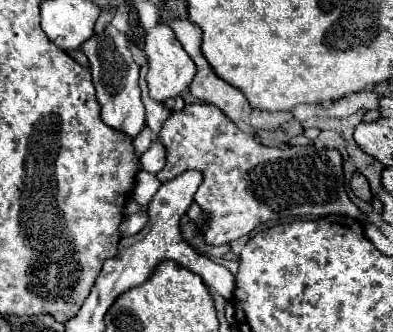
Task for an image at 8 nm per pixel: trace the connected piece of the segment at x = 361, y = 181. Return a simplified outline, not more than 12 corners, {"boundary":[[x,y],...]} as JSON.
{"boundary":[[358,171],[352,175],[350,189],[356,197],[370,201],[368,181]]}

